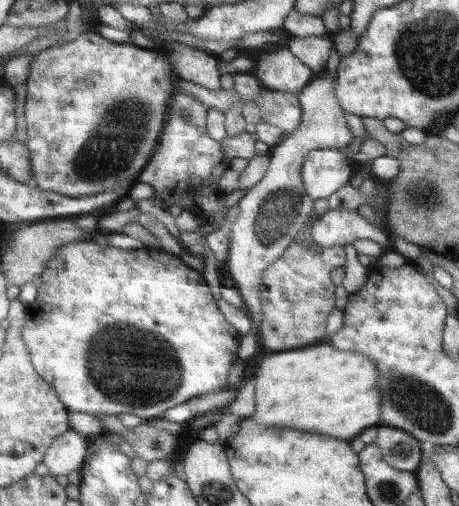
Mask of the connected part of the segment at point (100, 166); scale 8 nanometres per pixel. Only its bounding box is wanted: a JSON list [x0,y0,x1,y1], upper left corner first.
[26,32,176,197]

